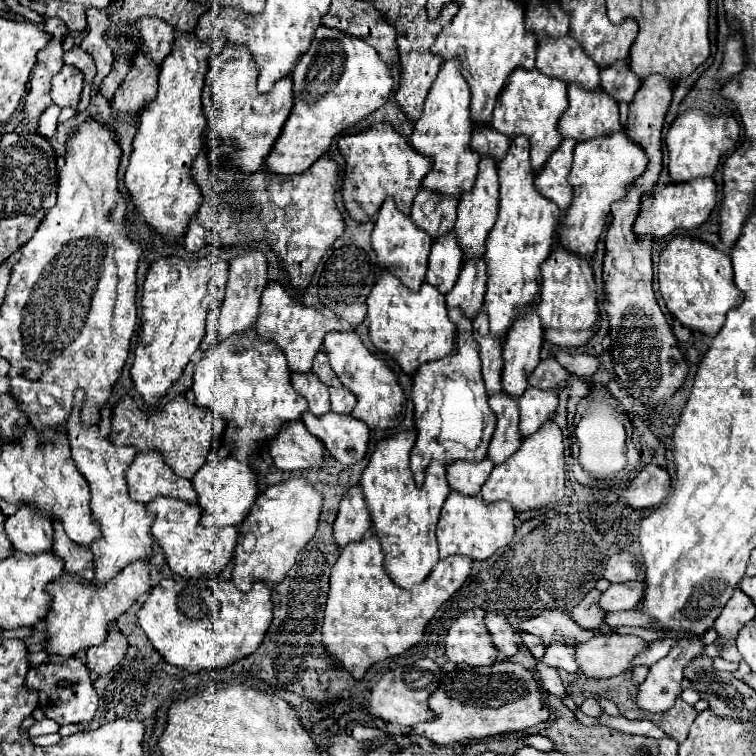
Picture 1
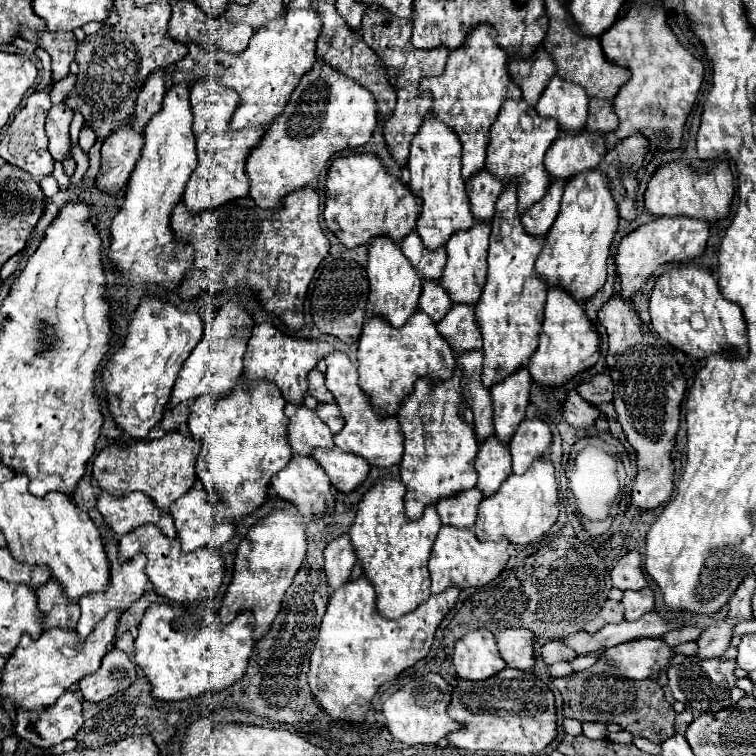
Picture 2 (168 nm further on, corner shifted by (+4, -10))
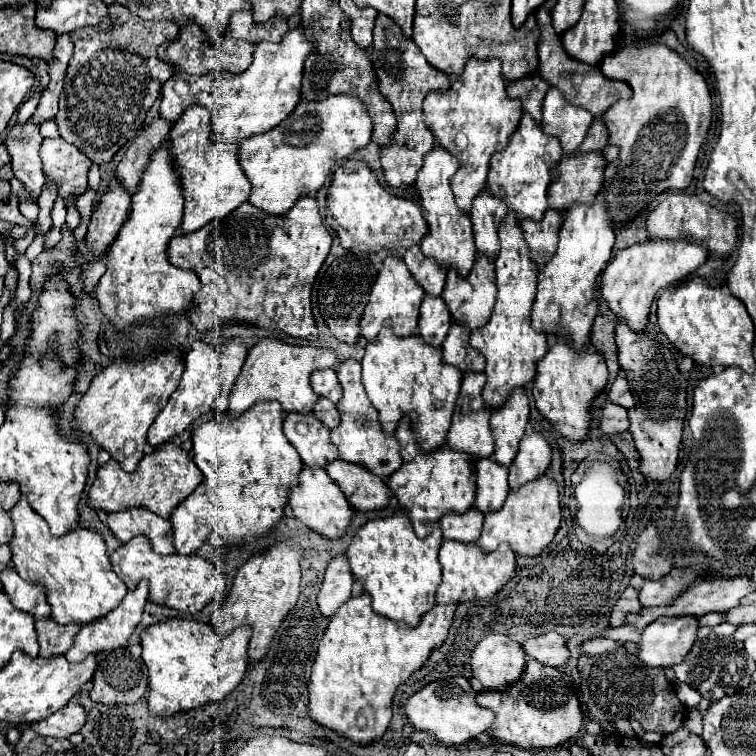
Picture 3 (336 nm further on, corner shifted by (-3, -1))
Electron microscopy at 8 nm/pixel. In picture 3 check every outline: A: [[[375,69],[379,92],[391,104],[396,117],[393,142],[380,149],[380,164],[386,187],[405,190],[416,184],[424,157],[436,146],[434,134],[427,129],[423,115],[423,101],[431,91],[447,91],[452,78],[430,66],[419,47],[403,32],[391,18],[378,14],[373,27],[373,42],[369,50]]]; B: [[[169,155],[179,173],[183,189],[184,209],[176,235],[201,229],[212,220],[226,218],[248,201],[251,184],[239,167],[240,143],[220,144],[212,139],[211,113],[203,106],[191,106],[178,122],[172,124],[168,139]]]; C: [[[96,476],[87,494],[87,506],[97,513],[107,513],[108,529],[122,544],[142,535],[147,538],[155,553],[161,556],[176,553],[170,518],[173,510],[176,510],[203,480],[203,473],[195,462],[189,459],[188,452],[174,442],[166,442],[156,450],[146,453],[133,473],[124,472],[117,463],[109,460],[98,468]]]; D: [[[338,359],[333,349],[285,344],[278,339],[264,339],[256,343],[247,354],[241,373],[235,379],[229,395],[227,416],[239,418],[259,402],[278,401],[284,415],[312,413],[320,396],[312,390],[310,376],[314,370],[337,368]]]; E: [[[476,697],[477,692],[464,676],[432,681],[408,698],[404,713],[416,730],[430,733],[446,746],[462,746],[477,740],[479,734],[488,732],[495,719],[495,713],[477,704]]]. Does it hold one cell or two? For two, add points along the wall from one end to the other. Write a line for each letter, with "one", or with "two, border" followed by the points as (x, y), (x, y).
A: one
B: one
C: two, border (107, 514), (129, 507), (143, 507), (169, 520)
D: one
E: one

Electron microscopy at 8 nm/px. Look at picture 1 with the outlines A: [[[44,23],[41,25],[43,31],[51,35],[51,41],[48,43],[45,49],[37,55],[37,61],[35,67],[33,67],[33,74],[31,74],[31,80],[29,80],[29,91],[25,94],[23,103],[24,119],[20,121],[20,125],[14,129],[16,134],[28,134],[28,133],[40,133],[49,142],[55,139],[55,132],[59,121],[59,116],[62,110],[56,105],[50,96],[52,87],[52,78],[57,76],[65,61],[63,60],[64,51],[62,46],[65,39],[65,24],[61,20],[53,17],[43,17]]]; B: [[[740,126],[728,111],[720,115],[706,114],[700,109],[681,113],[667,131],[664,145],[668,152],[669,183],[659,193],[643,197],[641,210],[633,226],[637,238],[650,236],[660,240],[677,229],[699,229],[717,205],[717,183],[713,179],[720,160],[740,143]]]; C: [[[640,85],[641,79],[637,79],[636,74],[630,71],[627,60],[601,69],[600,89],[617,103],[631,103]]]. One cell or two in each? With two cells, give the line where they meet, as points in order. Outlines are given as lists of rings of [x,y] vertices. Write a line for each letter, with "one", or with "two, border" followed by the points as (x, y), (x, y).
A: two, border (53, 102), (39, 116), (37, 121), (38, 131)
B: two, border (712, 178), (700, 176), (688, 181), (669, 183)
C: one

